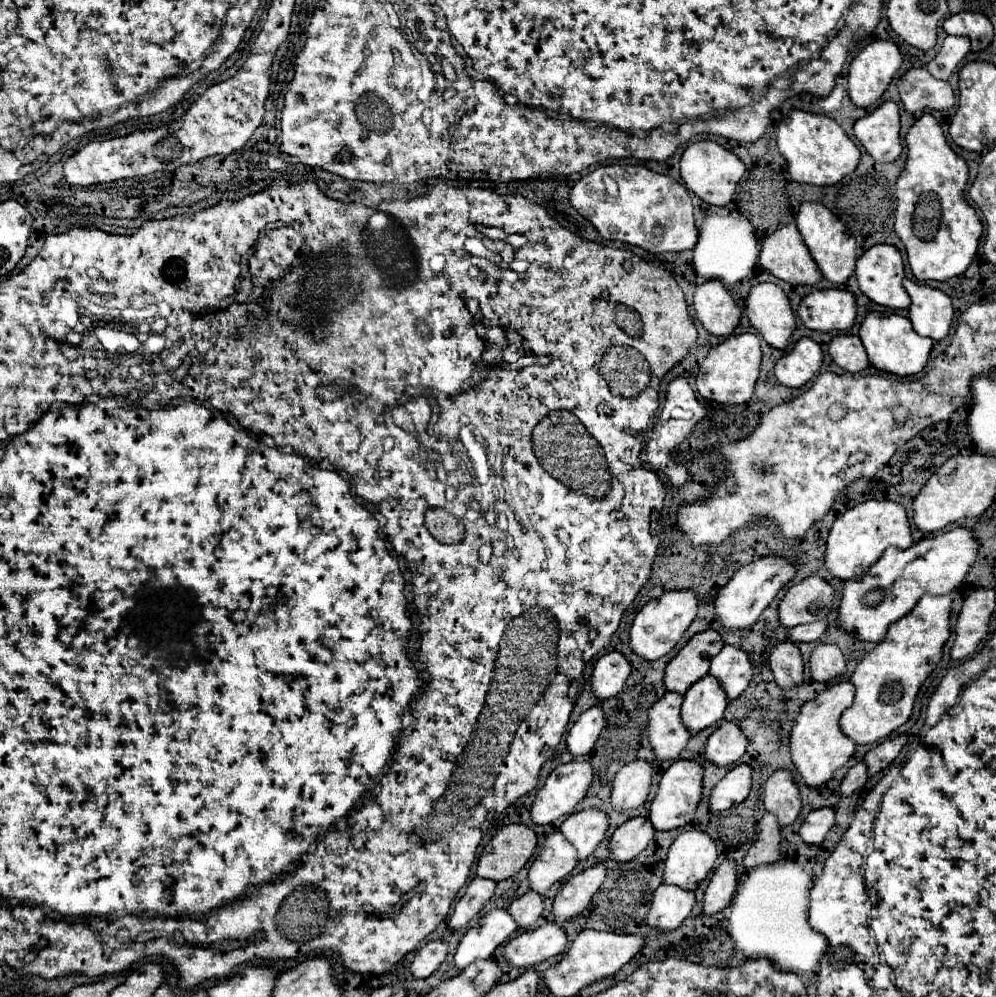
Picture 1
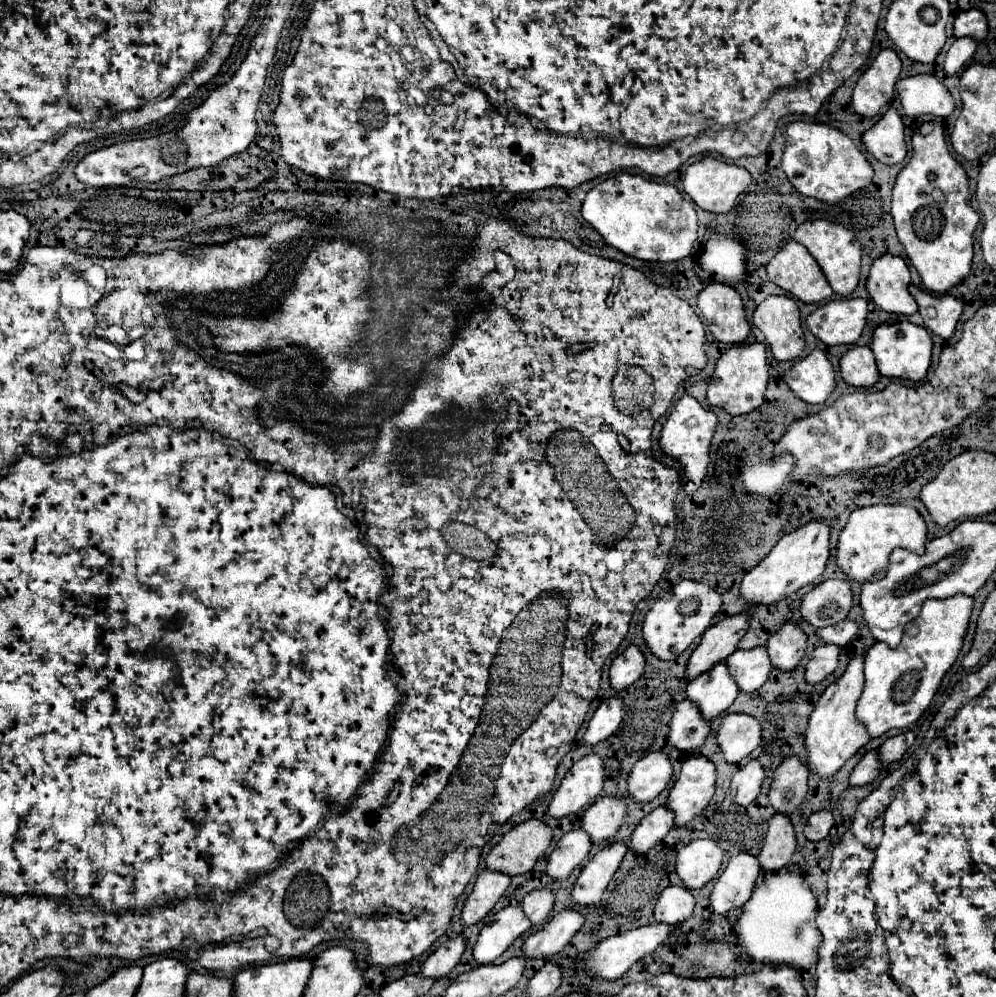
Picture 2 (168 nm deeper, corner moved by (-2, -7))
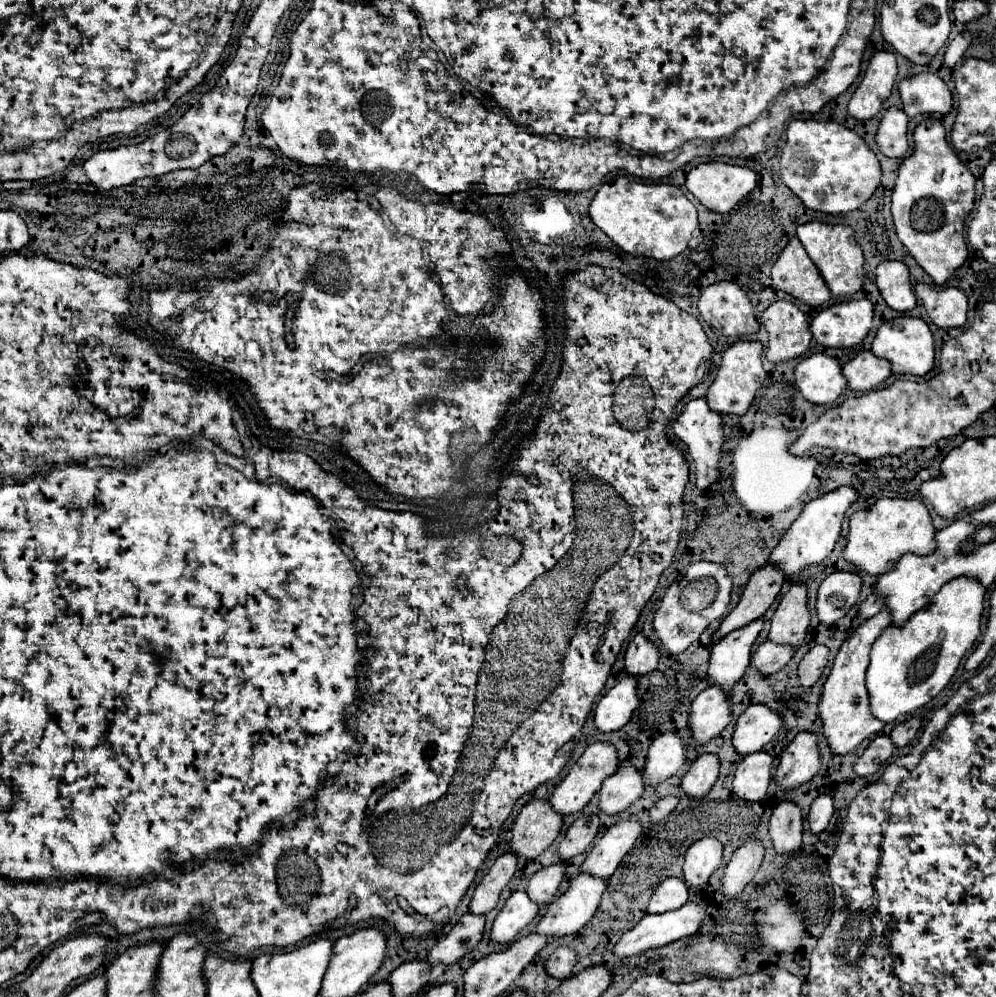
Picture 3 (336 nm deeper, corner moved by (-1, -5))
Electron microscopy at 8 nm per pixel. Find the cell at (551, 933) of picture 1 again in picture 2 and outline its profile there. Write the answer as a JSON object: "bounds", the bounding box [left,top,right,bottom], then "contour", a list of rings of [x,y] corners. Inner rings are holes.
{"bounds":[522,909,584,957],"contour":[[[566,909],[556,913],[546,925],[526,937],[522,955],[524,957],[548,957],[560,953],[564,945],[578,933],[584,925],[584,915],[574,909]]]}

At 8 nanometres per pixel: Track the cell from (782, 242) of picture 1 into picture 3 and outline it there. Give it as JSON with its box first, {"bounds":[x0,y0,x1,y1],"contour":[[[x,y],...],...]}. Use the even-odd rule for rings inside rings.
{"bounds":[771,237,831,307],"contour":[[[793,237],[781,251],[779,259],[773,265],[771,279],[777,289],[787,291],[795,299],[813,307],[819,307],[831,297],[825,279],[797,237]]]}

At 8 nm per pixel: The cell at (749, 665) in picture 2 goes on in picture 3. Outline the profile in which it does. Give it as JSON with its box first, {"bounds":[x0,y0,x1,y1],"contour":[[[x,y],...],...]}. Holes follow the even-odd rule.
{"bounds":[749,641,797,675],"contour":[[[765,641],[751,655],[749,669],[757,669],[761,675],[773,675],[789,663],[789,659],[795,655],[795,651],[797,649],[791,645],[777,645],[773,641]]]}

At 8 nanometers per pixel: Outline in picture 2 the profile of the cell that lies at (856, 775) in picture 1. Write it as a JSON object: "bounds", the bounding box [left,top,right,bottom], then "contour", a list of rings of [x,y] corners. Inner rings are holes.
{"bounds":[850,749,882,787],"contour":[[[870,749],[854,767],[852,775],[850,775],[850,785],[852,787],[860,787],[860,785],[868,785],[872,783],[882,771],[882,763],[878,757],[878,749]]]}

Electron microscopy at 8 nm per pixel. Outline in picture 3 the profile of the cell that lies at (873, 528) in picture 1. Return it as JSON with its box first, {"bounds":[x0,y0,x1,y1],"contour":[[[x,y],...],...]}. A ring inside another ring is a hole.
{"bounds":[843,499,937,575],"contour":[[[879,499],[873,505],[855,511],[849,517],[849,535],[843,549],[845,561],[859,567],[869,575],[883,575],[895,569],[895,563],[903,553],[929,555],[937,547],[935,527],[929,511],[915,499]]]}

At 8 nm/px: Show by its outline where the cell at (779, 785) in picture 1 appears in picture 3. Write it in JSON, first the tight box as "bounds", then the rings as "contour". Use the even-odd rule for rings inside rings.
{"bounds":[773,733,819,789],"contour":[[[799,733],[781,753],[773,781],[781,789],[795,789],[819,771],[819,747],[813,733]]]}

